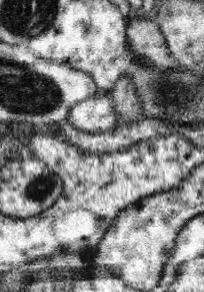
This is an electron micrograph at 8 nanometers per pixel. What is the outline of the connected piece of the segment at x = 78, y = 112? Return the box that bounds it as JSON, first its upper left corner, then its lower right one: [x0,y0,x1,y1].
[67,90,118,134]

